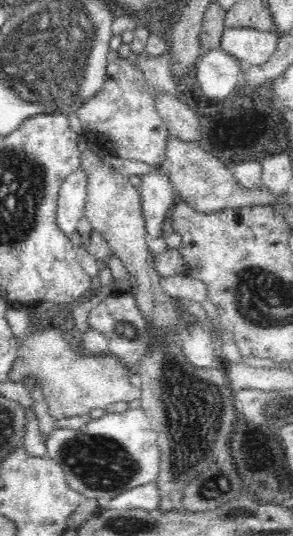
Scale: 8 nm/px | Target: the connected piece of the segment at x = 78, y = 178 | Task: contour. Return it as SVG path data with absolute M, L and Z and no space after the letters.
M83 168L70 173L61 184L56 207L56 224L58 229L70 238L77 234L77 223L83 217L87 191L87 174Z

